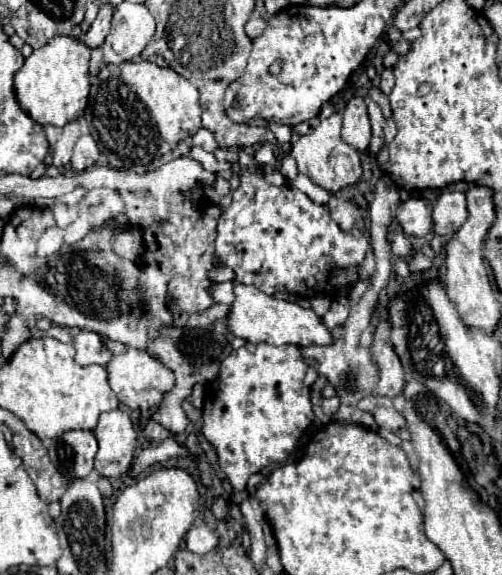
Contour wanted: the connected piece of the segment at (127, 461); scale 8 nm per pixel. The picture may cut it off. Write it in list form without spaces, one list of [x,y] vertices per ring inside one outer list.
[[[124,409],[100,415],[94,429],[98,451],[94,471],[102,477],[122,477],[132,467],[136,455],[136,431]]]

